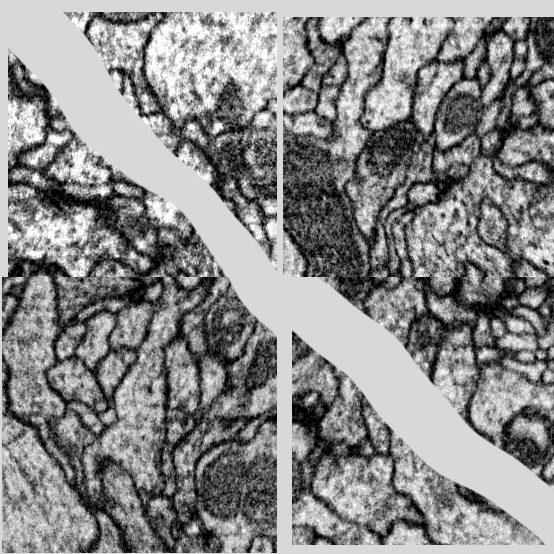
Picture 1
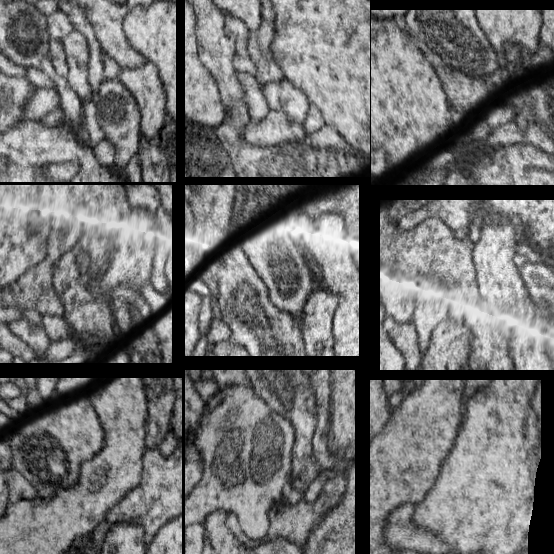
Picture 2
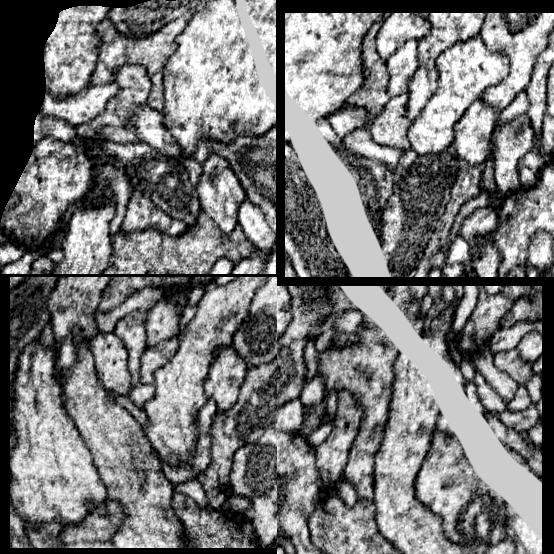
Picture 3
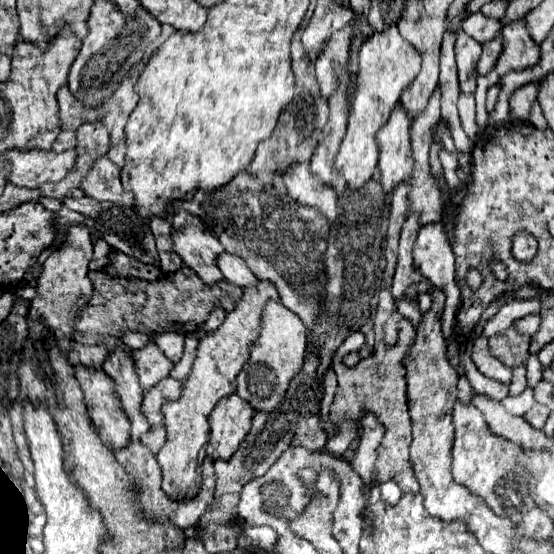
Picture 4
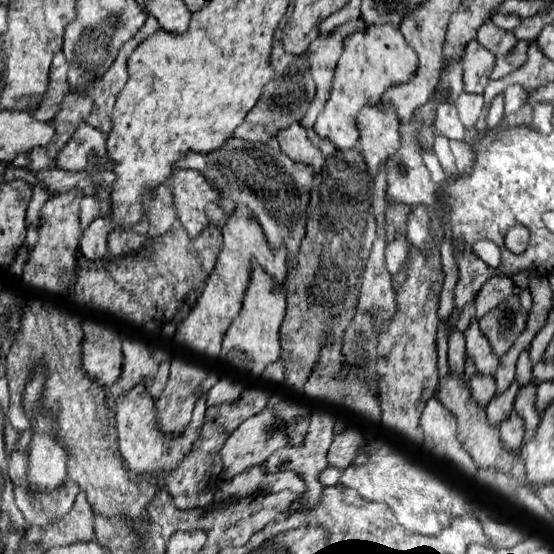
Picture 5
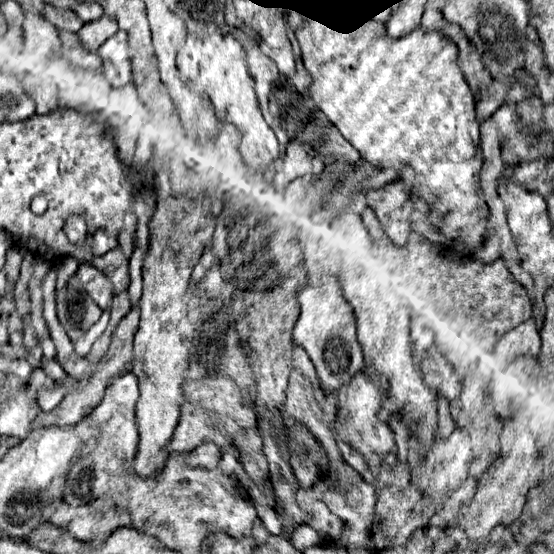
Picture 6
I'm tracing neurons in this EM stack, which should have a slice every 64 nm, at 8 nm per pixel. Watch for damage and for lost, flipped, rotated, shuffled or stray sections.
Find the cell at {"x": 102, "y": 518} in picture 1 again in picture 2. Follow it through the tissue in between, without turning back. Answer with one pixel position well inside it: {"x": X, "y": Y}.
{"x": 404, "y": 536}

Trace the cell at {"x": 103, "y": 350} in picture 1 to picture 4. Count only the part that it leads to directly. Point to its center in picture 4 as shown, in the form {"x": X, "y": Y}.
{"x": 128, "y": 391}

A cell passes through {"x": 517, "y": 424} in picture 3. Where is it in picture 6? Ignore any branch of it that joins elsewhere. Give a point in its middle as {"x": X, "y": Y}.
{"x": 51, "y": 368}

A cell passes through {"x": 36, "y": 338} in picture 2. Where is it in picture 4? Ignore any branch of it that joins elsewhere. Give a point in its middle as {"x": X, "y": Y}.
{"x": 529, "y": 325}

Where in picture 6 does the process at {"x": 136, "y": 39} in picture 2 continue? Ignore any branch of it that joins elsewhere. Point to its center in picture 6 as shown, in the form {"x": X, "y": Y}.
{"x": 222, "y": 71}

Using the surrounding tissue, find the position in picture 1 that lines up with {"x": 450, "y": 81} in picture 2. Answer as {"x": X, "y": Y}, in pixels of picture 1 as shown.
{"x": 140, "y": 39}

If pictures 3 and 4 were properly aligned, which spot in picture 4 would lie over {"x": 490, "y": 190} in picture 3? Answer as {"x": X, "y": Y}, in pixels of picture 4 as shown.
{"x": 427, "y": 201}

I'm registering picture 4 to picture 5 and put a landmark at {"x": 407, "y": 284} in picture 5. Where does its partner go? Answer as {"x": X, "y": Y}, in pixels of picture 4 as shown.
{"x": 419, "y": 307}

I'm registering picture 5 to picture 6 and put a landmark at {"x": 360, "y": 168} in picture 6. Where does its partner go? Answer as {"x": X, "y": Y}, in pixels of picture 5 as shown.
{"x": 230, "y": 155}

